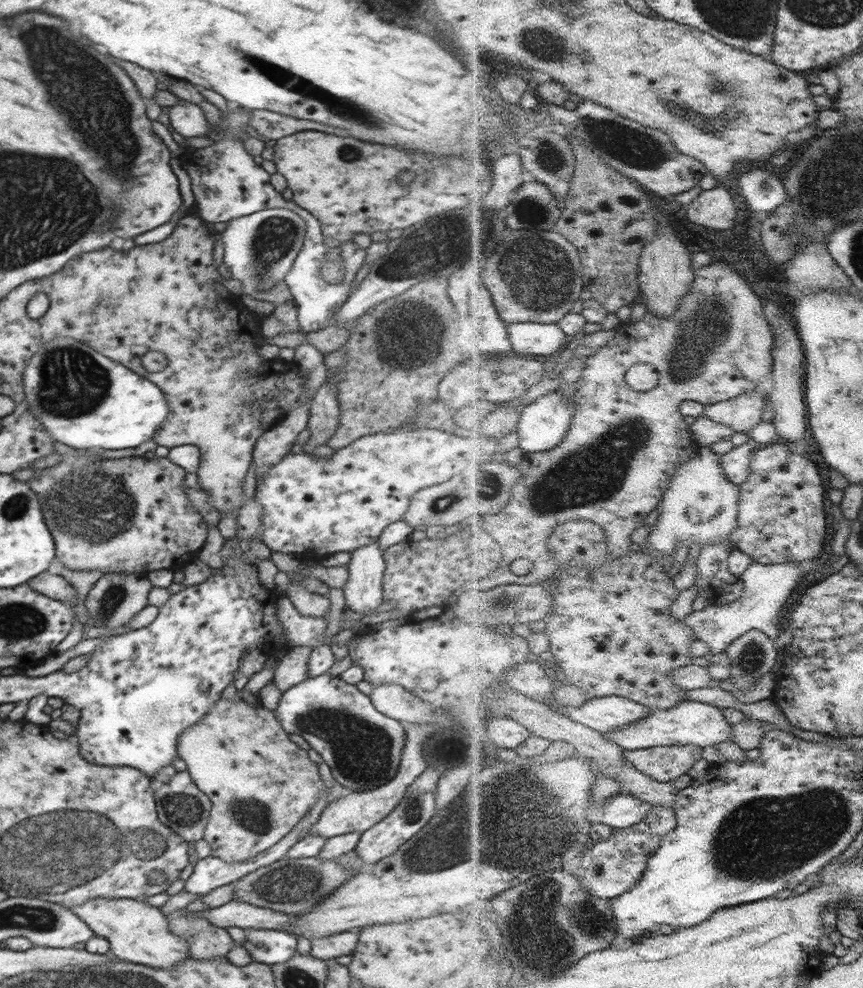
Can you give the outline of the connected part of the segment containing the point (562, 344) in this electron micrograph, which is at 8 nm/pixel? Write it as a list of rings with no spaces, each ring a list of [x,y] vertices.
[[[519,322],[509,325],[517,354],[556,354],[568,345],[570,336],[559,323]]]

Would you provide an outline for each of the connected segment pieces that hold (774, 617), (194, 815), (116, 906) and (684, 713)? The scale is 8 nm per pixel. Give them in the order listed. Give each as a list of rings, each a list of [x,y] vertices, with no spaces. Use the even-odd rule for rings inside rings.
[[[756,560],[742,576],[745,580],[745,595],[740,600],[722,605],[707,604],[705,608],[685,618],[685,621],[695,630],[697,638],[707,642],[716,655],[728,651],[735,640],[754,628],[760,628],[766,633],[774,632],[784,604],[790,600],[805,571],[807,565],[796,561],[762,564]]]
[[[177,772],[167,784],[155,784],[154,800],[159,821],[179,834],[185,841],[196,842],[203,838],[206,823],[212,808],[210,798],[192,782],[190,773]]]
[[[98,897],[69,909],[86,922],[95,936],[101,936],[109,942],[110,952],[118,959],[155,969],[173,969],[173,966],[181,965],[191,957],[187,942],[169,929],[161,909],[147,902]]]
[[[696,700],[682,701],[680,705],[670,710],[653,711],[650,717],[624,727],[616,729],[606,736],[628,750],[641,750],[658,746],[697,745],[702,749],[707,746],[718,748],[722,743],[734,741],[734,725],[726,718],[726,714],[716,705]]]

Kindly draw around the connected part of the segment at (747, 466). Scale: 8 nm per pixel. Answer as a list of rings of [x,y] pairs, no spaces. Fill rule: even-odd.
[[[744,443],[734,447],[729,453],[722,455],[723,467],[731,481],[742,485],[748,482],[752,474],[752,461],[759,444]]]

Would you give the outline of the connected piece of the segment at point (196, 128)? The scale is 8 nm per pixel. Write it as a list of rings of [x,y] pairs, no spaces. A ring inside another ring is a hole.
[[[180,99],[176,105],[170,107],[168,116],[172,128],[184,138],[198,138],[209,132],[209,123],[204,111],[187,100]]]

